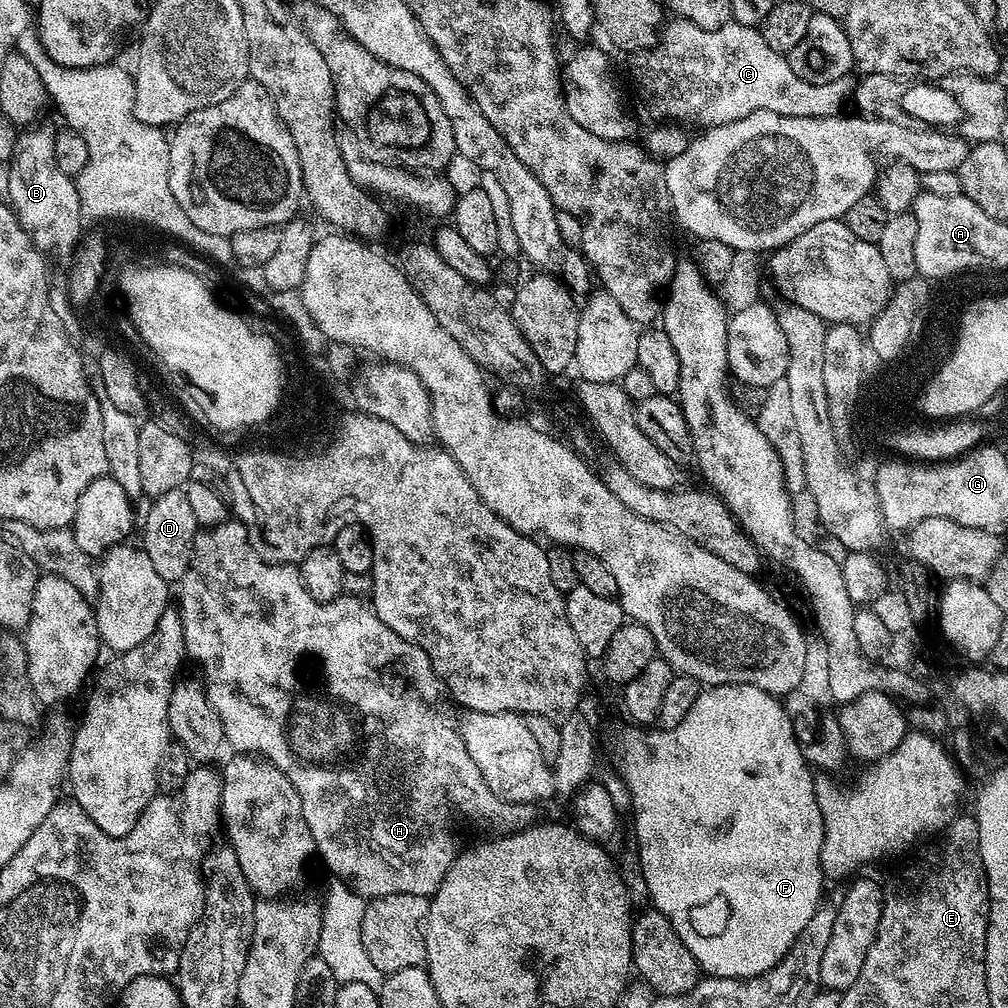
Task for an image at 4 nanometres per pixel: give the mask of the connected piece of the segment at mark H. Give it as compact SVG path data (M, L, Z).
M235 518L223 520L213 528L197 531L188 569L178 581L178 588L178 615L182 622L182 634L185 635L185 650L192 660L194 658L200 663L204 688L208 691L210 706L214 706L222 722L227 747L232 747L231 751L236 754L251 754L267 760L282 770L286 778L290 778L290 786L294 786L294 790L298 790L298 798L302 798L302 814L306 818L306 826L310 826L319 859L324 859L333 877L347 882L358 895L375 898L401 892L429 898L435 896L438 886L458 855L456 836L452 833L452 812L457 812L464 820L489 824L505 833L515 832L533 823L533 805L509 804L494 794L494 790L486 786L486 778L482 778L478 762L470 758L470 750L466 750L466 742L460 737L459 727L453 721L451 724L446 717L439 716L430 705L423 704L408 689L407 682L400 676L406 675L419 660L423 661L425 654L418 646L406 642L406 638L394 634L394 630L390 630L390 626L378 618L375 608L367 599L347 594L330 602L318 602L310 598L310 594L306 594L299 567L296 564L273 564L265 560L249 540L246 526Z

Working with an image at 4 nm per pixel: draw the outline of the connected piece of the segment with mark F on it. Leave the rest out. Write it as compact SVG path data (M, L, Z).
M718 684L705 687L694 702L694 706L690 706L690 710L677 720L680 720L677 724L668 726L668 736L660 736L660 740L652 740L652 744L664 744L664 748L660 748L664 756L672 756L672 752L680 752L684 760L692 756L692 816L672 816L672 828L668 828L668 824L664 824L664 828L648 828L648 824L644 824L648 816L634 817L634 835L640 843L640 861L646 895L654 905L655 911L672 923L672 928L678 934L678 938L682 938L686 950L694 954L694 958L708 976L749 980L752 976L769 972L797 947L796 939L822 903L820 895L823 894L826 883L825 874L820 869L824 818L816 797L814 772L798 746L787 707L766 690L758 690L758 686Z

